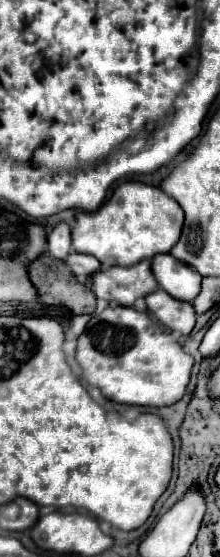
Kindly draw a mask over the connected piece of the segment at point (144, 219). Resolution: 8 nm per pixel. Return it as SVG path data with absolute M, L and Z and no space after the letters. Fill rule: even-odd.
M143 182L119 184L111 198L95 212L77 212L73 224L73 248L93 254L103 266L133 266L143 258L169 252L181 236L183 210L161 188Z

